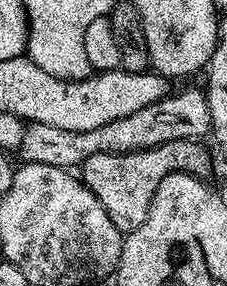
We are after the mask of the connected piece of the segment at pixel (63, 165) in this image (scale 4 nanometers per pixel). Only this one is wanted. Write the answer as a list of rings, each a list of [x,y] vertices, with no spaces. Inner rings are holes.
[[[199,89],[172,91],[157,103],[141,107],[125,119],[113,119],[105,127],[93,127],[93,131],[65,131],[62,127],[49,127],[45,123],[30,122],[24,128],[23,138],[17,150],[24,162],[49,163],[58,169],[70,170],[82,166],[85,159],[102,153],[136,153],[139,149],[152,149],[166,141],[194,141],[211,133],[211,116],[206,92]]]

